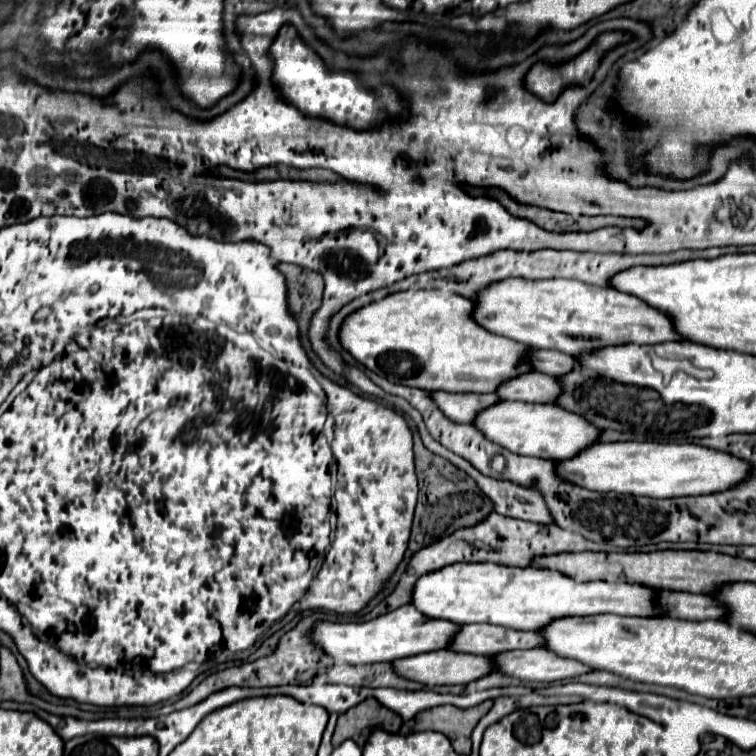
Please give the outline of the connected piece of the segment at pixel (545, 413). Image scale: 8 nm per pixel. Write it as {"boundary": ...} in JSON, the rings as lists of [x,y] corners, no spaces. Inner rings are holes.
{"boundary":[[[510,400],[496,404],[496,408],[490,408],[488,412],[480,412],[480,416],[476,418],[476,426],[480,428],[480,432],[484,432],[484,436],[496,440],[496,444],[504,444],[504,448],[508,448],[510,452],[558,462],[578,456],[578,452],[584,452],[588,446],[596,444],[602,434],[602,430],[590,424],[586,418],[576,416],[574,412],[568,412],[560,406]]]}

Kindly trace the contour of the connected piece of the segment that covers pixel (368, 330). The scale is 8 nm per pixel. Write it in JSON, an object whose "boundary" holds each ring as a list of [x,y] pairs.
{"boundary":[[[406,290],[390,294],[350,314],[340,332],[344,348],[378,376],[426,392],[490,394],[522,374],[534,372],[528,364],[530,346],[488,332],[472,318],[474,302],[444,290]]]}

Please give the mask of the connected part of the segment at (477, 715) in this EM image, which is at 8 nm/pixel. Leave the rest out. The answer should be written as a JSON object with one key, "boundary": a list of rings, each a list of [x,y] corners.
{"boundary":[[[486,700],[474,708],[460,710],[456,706],[436,706],[432,710],[424,710],[404,724],[404,734],[434,730],[442,732],[452,740],[452,746],[458,754],[470,754],[470,734],[478,720],[492,708],[492,700]]]}

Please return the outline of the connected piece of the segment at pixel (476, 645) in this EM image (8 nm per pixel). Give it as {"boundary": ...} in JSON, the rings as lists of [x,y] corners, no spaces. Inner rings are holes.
{"boundary":[[[468,624],[456,634],[450,650],[494,656],[508,650],[528,650],[542,646],[544,636],[538,632],[518,632],[494,624]]]}

